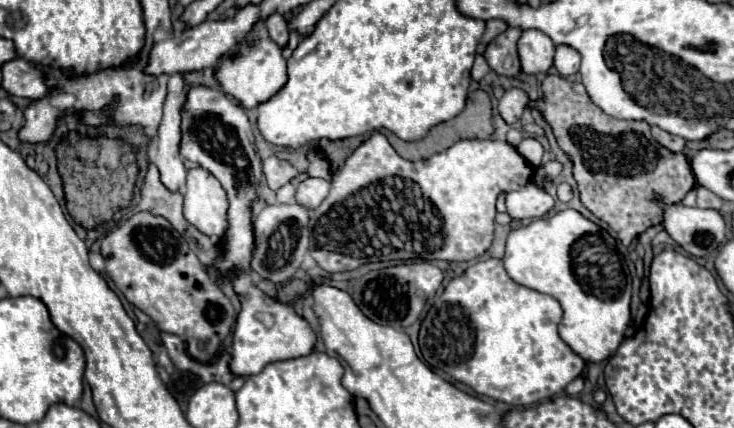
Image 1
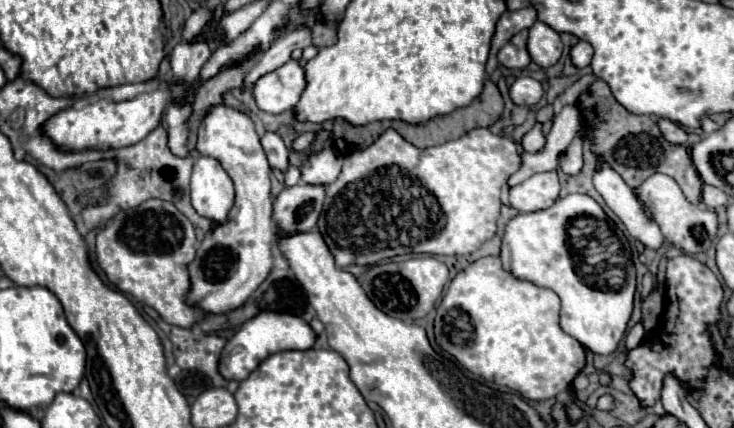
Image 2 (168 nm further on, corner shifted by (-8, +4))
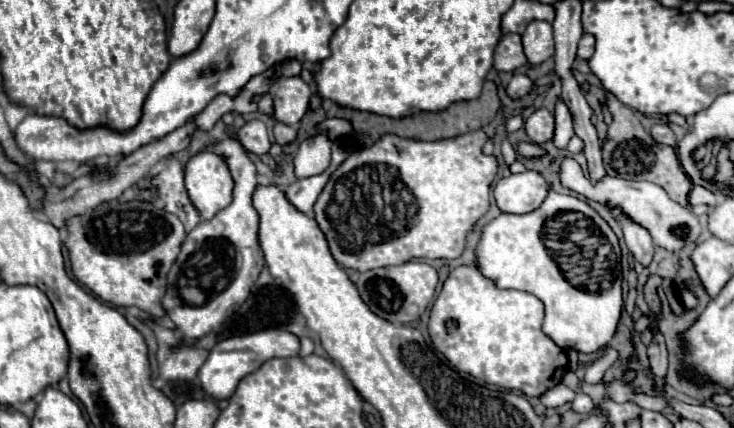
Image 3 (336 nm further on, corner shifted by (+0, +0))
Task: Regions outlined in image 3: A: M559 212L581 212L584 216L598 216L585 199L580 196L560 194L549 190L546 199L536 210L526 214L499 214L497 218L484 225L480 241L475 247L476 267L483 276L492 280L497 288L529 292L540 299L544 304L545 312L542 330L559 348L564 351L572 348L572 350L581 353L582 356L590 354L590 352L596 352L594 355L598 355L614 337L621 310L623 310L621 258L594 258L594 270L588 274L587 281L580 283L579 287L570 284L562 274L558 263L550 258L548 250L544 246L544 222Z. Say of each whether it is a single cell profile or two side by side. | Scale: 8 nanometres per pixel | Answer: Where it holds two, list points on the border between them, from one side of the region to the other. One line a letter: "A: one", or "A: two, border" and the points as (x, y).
A: one

